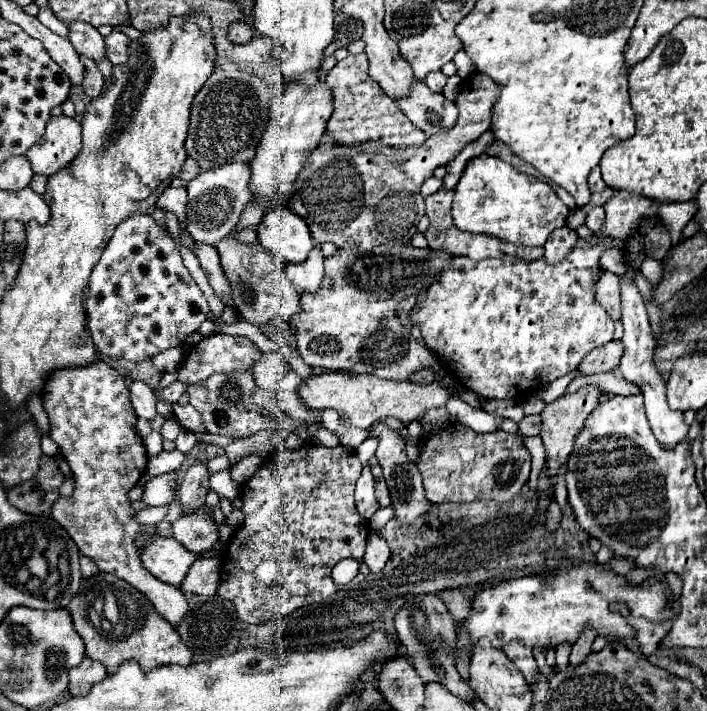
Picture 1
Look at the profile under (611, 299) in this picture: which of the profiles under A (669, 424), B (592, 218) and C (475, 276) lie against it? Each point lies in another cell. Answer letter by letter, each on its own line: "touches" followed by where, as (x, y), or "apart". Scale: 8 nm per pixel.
A: touches (620, 299)
B: apart
C: touches (598, 300)

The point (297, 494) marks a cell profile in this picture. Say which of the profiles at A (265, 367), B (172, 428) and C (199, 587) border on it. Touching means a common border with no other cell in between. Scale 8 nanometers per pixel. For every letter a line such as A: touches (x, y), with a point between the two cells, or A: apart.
A: apart
B: apart
C: touches (219, 579)

